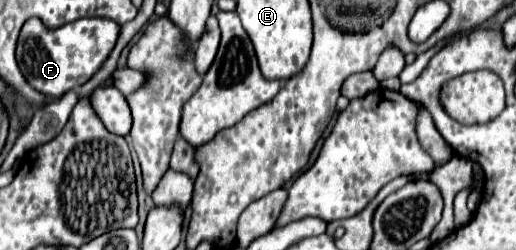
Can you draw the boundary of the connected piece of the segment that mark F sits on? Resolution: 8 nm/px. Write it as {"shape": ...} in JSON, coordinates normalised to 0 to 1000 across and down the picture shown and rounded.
{"shape":[[[74,68],[47,92],[31,188],[31,244],[50,324],[78,372],[120,388],[128,364],[163,340],[209,236],[225,180],[233,108],[213,76],[151,76],[116,116],[93,116]]]}

